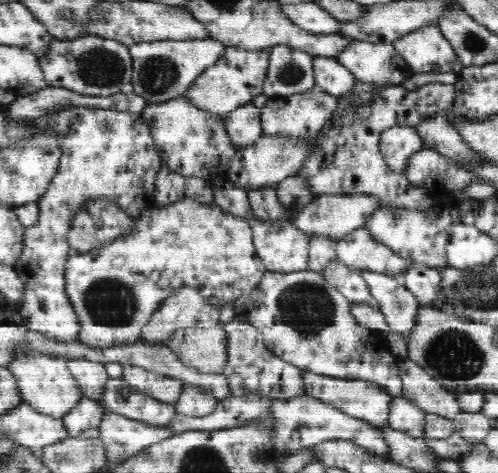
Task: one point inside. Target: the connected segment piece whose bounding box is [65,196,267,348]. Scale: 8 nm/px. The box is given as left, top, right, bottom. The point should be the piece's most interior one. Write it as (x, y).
(115, 290)

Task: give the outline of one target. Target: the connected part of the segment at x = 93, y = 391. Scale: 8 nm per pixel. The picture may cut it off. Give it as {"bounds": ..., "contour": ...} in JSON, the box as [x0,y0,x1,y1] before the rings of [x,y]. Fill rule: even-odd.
{"bounds":[67,359,109,401],"contour":[[[68,359],[67,367],[78,381],[83,396],[100,401],[109,379],[106,367],[100,362],[90,362],[86,359]]]}

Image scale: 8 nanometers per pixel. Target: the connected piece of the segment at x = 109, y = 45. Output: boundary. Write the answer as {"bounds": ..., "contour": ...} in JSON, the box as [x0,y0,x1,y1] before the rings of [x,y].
{"bounds":[39,35,132,96],"contour":[[[84,35],[75,39],[51,40],[48,50],[39,57],[45,81],[50,86],[67,88],[86,96],[112,96],[119,92],[130,94],[132,57],[129,48],[110,38]]]}

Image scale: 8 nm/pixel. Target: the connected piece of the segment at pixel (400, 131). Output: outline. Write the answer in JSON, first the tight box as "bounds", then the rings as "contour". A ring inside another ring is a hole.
{"bounds":[379,127,424,174],"contour":[[[392,127],[383,130],[380,138],[379,152],[396,174],[402,174],[412,154],[420,152],[424,146],[414,127]]]}

